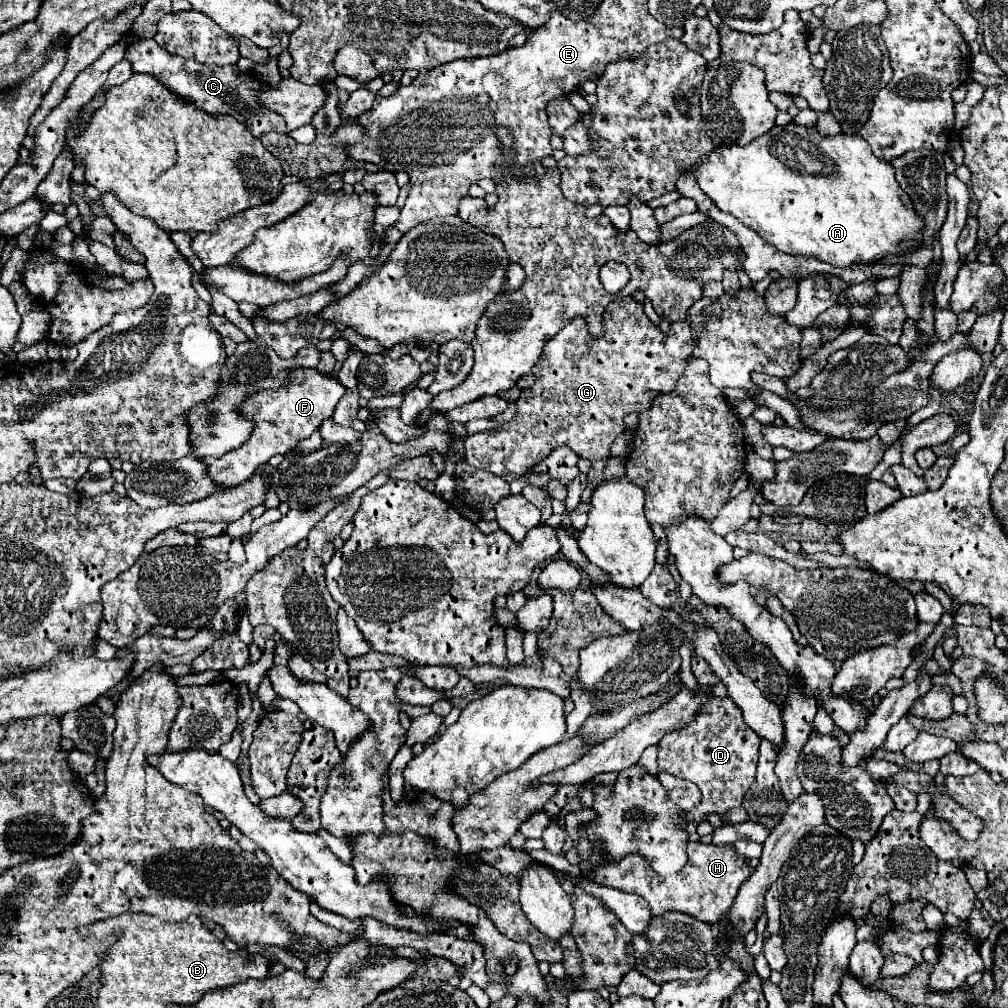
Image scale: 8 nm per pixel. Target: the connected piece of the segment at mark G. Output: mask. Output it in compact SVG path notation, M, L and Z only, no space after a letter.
M633 296L618 298L610 302L603 314L603 338L593 338L586 328L583 318L573 318L565 328L559 330L555 338L547 342L547 366L537 364L535 384L523 390L523 396L517 400L517 414L509 424L503 424L497 432L479 432L465 438L465 460L467 464L489 470L503 480L513 482L515 478L525 476L535 464L551 454L561 444L571 446L581 458L601 460L609 456L609 446L625 430L623 416L631 412L643 412L651 408L653 400L661 394L669 394L683 368L687 358L693 356L691 330L685 320L673 322L669 332L661 332L643 312L643 304Z

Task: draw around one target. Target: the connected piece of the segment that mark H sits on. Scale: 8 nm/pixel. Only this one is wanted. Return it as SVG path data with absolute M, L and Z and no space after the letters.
M689 842L687 854L689 854L687 866L673 876L661 878L647 864L647 860L643 860L639 854L631 854L621 862L603 862L597 870L591 872L591 878L601 886L639 894L641 898L647 900L655 916L663 916L665 912L675 910L675 912L689 914L699 922L715 926L719 918L727 912L727 908L731 908L739 886L751 876L751 868L745 864L745 858L741 858L735 852L733 846Z

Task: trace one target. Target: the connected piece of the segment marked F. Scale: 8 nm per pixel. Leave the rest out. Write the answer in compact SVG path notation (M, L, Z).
M297 368L289 372L287 386L281 386L279 390L261 390L247 396L239 406L239 414L253 422L251 436L237 450L231 450L219 458L199 458L207 466L207 476L219 488L235 488L247 482L261 464L269 462L271 456L287 454L301 440L309 438L325 418L331 418L343 394L345 388L339 380L319 374L315 368Z

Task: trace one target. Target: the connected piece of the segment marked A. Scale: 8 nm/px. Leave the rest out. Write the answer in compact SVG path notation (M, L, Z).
M789 124L785 128L775 126L771 132L767 132L767 136L761 136L759 140L753 140L747 146L719 148L719 152L713 150L711 154L703 156L697 164L697 168L695 168L695 176L699 180L701 190L717 204L719 210L733 214L745 226L753 228L765 242L773 244L777 250L781 250L785 254L791 254L791 256L803 254L803 256L813 256L817 260L823 260L831 266L855 266L855 264L867 264L867 262L881 260L889 254L893 254L893 256L911 254L923 242L923 232L921 232L923 230L923 218L915 212L911 198L899 188L899 184L895 180L895 168L889 162L879 160L871 152L871 148L867 148L867 142L861 136L843 136L843 134L839 134L839 136L833 136L833 138L823 138L823 136L819 136L819 132L815 132L815 128L807 130L805 126L795 126L795 124Z

